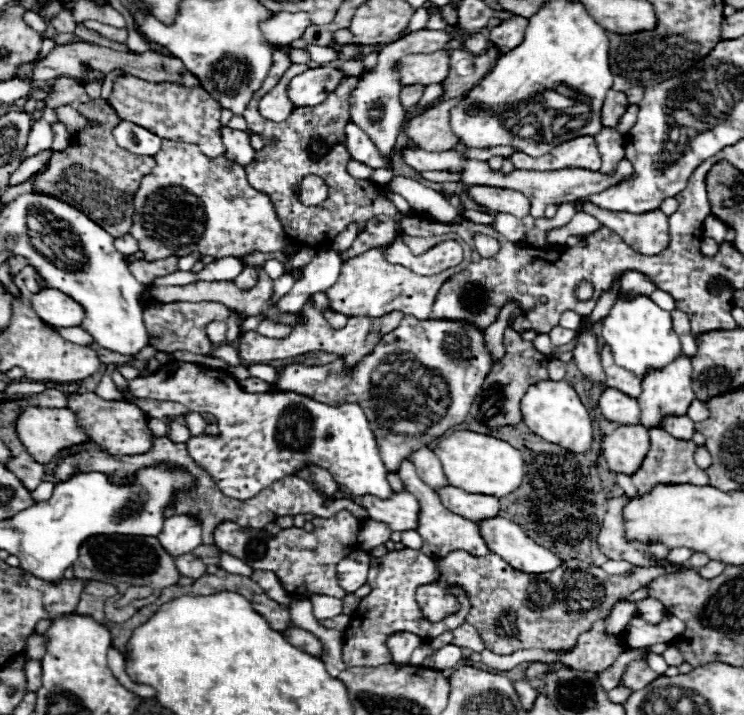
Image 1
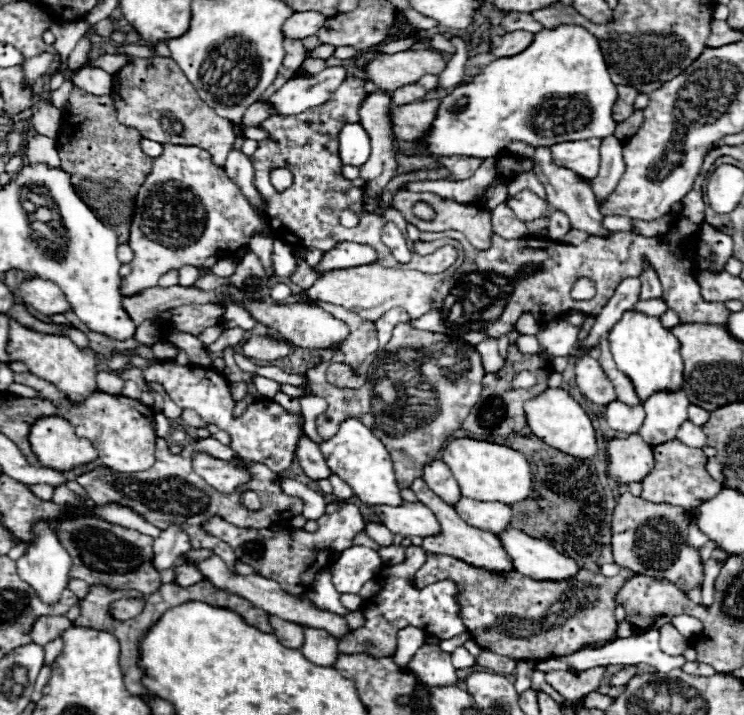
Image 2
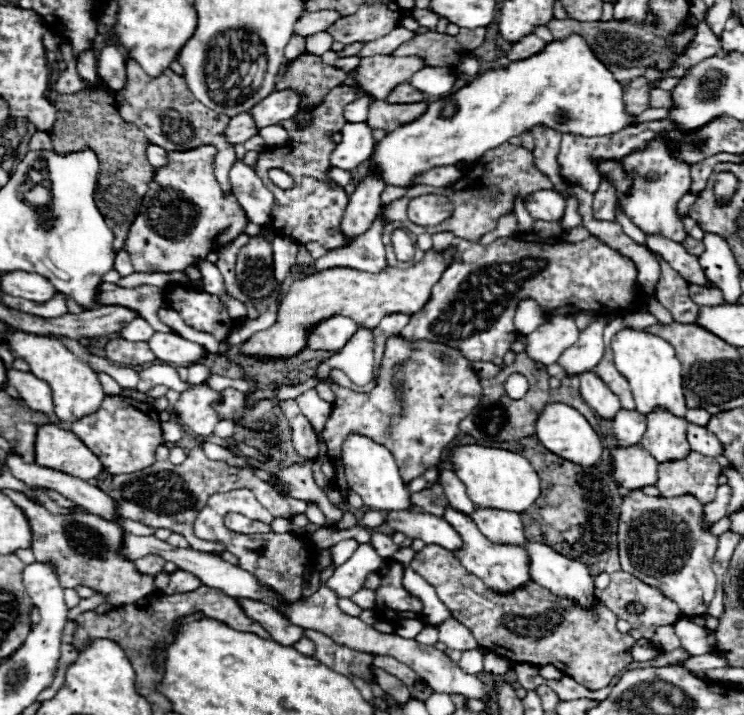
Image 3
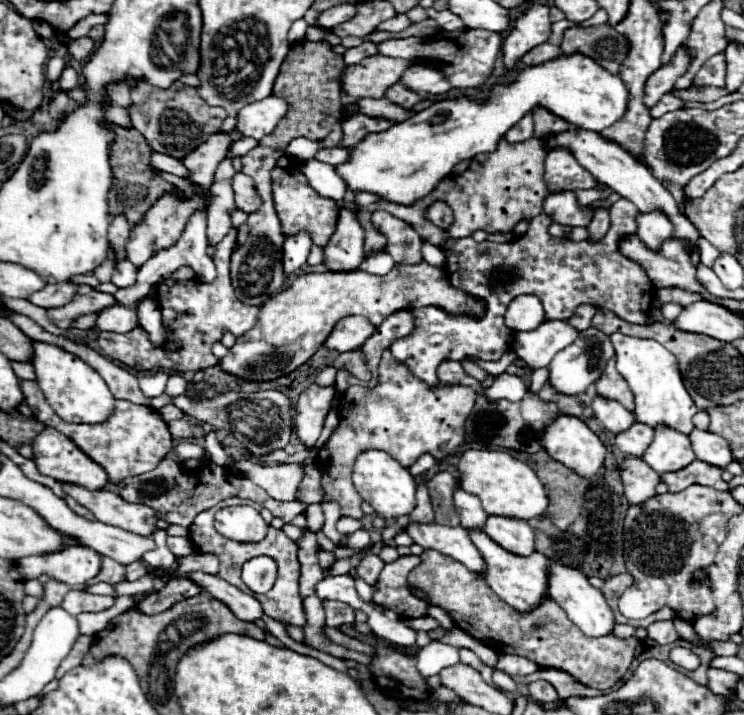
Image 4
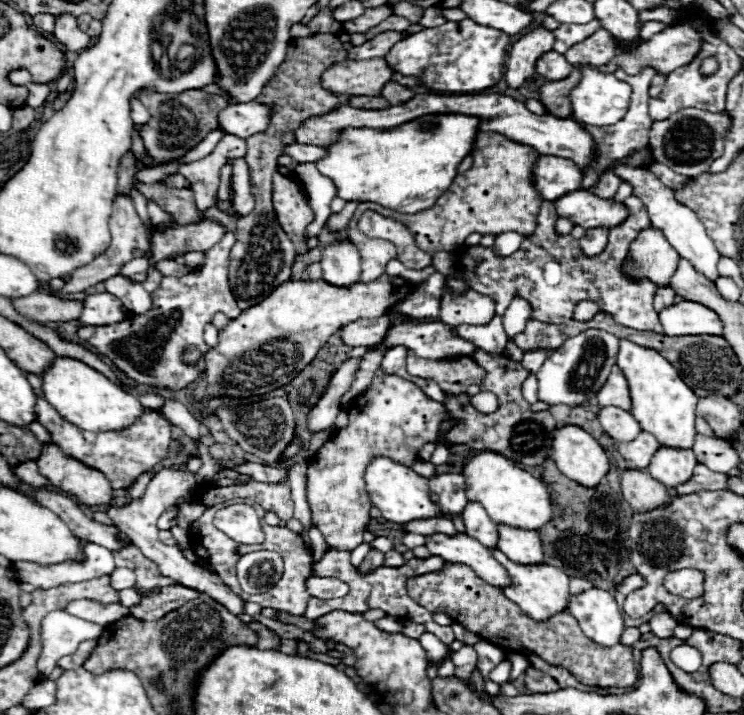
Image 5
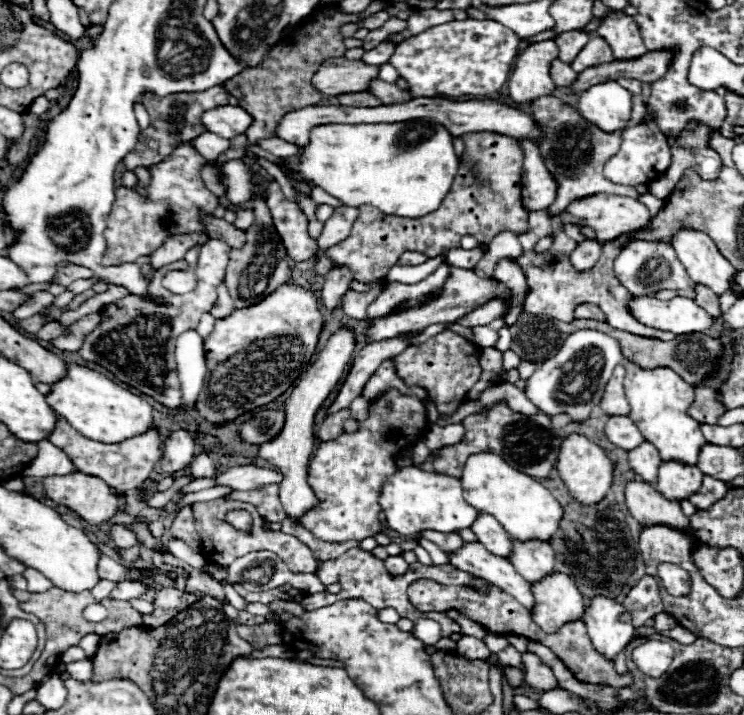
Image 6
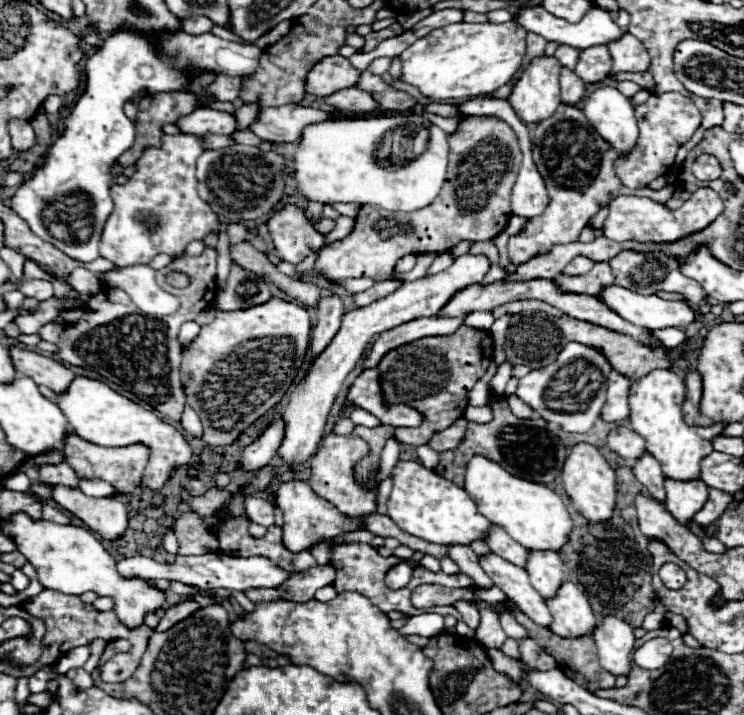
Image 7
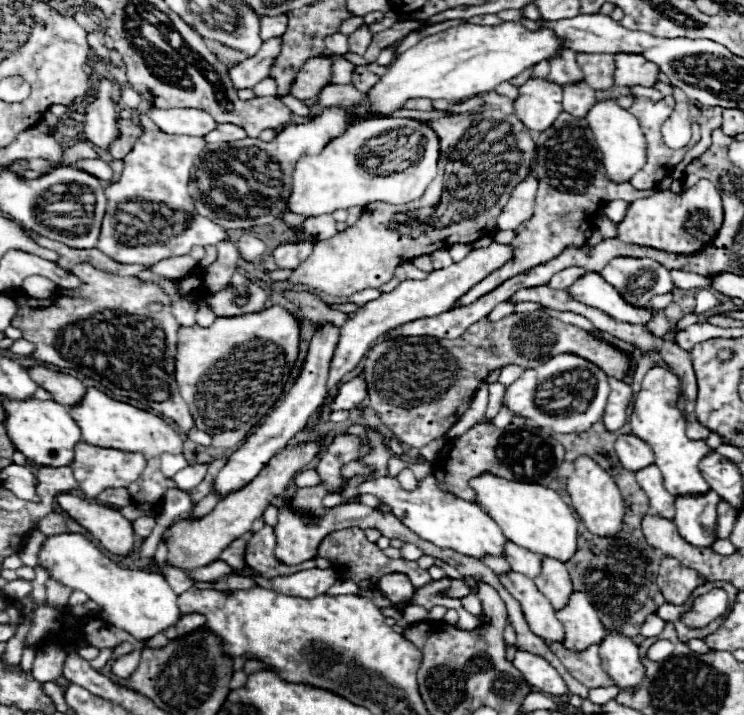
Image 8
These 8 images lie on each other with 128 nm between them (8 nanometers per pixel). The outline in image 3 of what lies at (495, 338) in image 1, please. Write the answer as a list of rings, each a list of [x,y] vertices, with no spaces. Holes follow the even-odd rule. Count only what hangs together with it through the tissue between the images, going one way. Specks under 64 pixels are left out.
[[[470,362],[470,366],[478,374],[478,378],[492,378],[500,370],[500,366],[494,366],[492,362]]]

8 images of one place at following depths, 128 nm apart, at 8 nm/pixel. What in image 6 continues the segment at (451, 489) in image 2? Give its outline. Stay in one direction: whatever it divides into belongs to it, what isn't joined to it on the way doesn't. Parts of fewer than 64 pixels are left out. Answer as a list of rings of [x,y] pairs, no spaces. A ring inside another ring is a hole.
[[[482,514],[480,518],[472,524],[472,532],[478,536],[478,542],[486,546],[486,550],[490,550],[496,556],[504,556],[508,558],[512,554],[512,540],[506,534],[506,530],[496,522],[496,518],[492,518],[490,514]]]

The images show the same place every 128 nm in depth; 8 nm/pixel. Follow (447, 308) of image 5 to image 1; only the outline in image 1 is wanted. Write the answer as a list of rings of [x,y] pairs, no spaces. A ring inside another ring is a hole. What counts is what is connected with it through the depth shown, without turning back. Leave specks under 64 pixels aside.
[[[442,234],[442,236],[432,236],[432,238],[404,236],[404,242],[412,250],[430,250],[432,246],[436,246],[438,242],[444,242],[444,240],[456,240],[458,244],[462,244],[464,260],[458,266],[448,268],[446,272],[440,272],[436,276],[418,276],[418,274],[406,270],[404,266],[386,262],[384,254],[382,254],[384,248],[372,248],[372,250],[368,250],[368,252],[356,256],[356,258],[350,258],[348,262],[342,264],[338,282],[326,290],[326,298],[328,298],[330,308],[336,310],[336,312],[342,312],[342,314],[348,314],[348,316],[366,316],[366,318],[380,318],[388,312],[402,310],[404,314],[410,314],[418,320],[426,320],[430,316],[430,310],[432,310],[432,304],[436,300],[440,286],[452,274],[466,269],[471,262],[472,248],[456,234]]]

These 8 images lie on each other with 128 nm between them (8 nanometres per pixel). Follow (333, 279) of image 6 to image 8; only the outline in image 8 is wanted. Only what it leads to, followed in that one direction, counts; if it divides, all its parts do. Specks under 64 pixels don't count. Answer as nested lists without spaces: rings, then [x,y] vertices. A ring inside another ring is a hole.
[[[322,326],[314,332],[314,336],[310,340],[308,360],[306,360],[306,366],[304,366],[300,380],[288,390],[284,400],[266,416],[264,424],[258,426],[258,430],[252,436],[248,436],[244,440],[244,444],[234,454],[230,454],[226,466],[216,474],[216,478],[212,482],[214,494],[224,498],[226,494],[236,492],[236,490],[244,488],[248,482],[252,482],[252,478],[256,478],[260,474],[260,470],[270,462],[272,454],[276,454],[280,448],[284,448],[292,440],[292,436],[306,424],[308,416],[320,406],[322,398],[326,396],[326,382],[328,382],[330,362],[332,362],[336,344],[338,344],[338,328]]]

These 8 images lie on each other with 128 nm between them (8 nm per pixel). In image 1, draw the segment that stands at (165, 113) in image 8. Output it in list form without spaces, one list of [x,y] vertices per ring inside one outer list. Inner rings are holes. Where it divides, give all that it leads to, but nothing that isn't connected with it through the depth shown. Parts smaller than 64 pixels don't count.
[[[310,68],[308,72],[296,76],[288,84],[288,98],[294,108],[315,106],[324,100],[330,92],[334,92],[344,78],[342,70],[336,68]]]

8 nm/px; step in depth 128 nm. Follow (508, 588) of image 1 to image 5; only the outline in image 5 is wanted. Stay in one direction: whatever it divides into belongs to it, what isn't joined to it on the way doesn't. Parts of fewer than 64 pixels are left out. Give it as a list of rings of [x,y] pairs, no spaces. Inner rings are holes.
[[[450,562],[446,564],[448,568],[442,572],[408,578],[408,596],[426,610],[448,614],[470,632],[480,634],[488,642],[492,640],[496,646],[504,646],[504,650],[536,654],[548,664],[564,666],[582,684],[604,688],[628,688],[636,684],[638,670],[634,668],[632,650],[628,646],[598,646],[582,634],[576,618],[572,618],[568,612],[560,612],[546,622],[534,622],[522,614],[520,608],[508,600],[500,588],[488,586],[488,582],[476,578],[476,574],[472,574],[472,570],[466,566],[454,566]]]

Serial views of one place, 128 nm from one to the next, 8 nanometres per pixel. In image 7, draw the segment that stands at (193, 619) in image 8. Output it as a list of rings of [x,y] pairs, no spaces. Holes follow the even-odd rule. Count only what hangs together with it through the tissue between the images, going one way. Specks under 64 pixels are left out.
[[[178,602],[176,606],[170,606],[164,610],[164,616],[160,618],[160,624],[156,628],[156,632],[166,632],[170,626],[174,626],[176,622],[188,618],[190,614],[194,614],[196,610],[200,610],[198,602]]]

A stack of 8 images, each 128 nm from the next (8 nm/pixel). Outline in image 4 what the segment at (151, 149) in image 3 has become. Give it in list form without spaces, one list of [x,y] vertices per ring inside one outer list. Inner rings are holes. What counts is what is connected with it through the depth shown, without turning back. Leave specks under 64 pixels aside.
[[[152,152],[152,164],[160,170],[166,170],[170,174],[176,174],[176,176],[190,176],[190,172],[186,170],[186,166],[182,164],[182,160],[176,160],[172,156],[166,156],[166,154],[158,154],[158,152]]]

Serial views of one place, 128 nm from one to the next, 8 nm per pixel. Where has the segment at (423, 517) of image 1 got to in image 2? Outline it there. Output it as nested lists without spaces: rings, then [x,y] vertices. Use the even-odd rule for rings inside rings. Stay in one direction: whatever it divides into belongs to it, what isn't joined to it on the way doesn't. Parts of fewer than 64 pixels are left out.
[[[416,478],[412,482],[412,492],[416,492],[418,500],[422,504],[426,504],[434,516],[438,518],[440,526],[442,526],[442,532],[438,536],[430,536],[430,538],[424,538],[424,544],[422,548],[426,552],[434,552],[434,554],[446,554],[446,556],[454,556],[454,558],[460,558],[462,562],[468,562],[476,568],[484,568],[484,570],[492,570],[492,572],[512,572],[514,570],[514,564],[512,564],[512,558],[504,552],[504,546],[500,542],[500,538],[496,534],[490,534],[490,532],[484,532],[484,530],[478,530],[470,524],[466,524],[458,512],[446,504],[440,496],[436,496],[428,484],[422,480],[422,478]]]

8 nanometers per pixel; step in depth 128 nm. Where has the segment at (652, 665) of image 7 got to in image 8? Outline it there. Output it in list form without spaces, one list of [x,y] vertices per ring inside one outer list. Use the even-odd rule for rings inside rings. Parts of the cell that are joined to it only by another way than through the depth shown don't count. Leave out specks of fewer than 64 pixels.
[[[658,640],[656,644],[652,644],[652,648],[648,650],[648,658],[654,660],[654,662],[660,662],[664,658],[668,658],[674,650],[674,644],[668,642],[668,640]]]

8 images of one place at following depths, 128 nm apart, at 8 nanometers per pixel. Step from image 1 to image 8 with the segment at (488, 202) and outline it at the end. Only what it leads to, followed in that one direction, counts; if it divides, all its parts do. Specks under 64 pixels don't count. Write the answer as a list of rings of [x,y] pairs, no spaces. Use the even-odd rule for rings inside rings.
[[[700,180],[696,186],[682,190],[678,194],[670,190],[660,190],[650,198],[640,198],[630,204],[626,218],[620,222],[620,240],[626,244],[650,246],[656,250],[664,250],[670,254],[698,254],[704,246],[708,246],[724,222],[724,208],[720,200],[718,188]]]

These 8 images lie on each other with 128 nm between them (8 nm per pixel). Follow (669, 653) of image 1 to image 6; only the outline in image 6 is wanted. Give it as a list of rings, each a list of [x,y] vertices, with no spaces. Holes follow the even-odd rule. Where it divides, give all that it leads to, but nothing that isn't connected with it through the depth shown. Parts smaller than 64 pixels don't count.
[[[666,612],[656,614],[656,618],[654,618],[654,628],[660,630],[660,632],[664,632],[664,630],[672,630],[676,624],[678,624],[676,618],[672,618],[672,616],[666,614]]]

